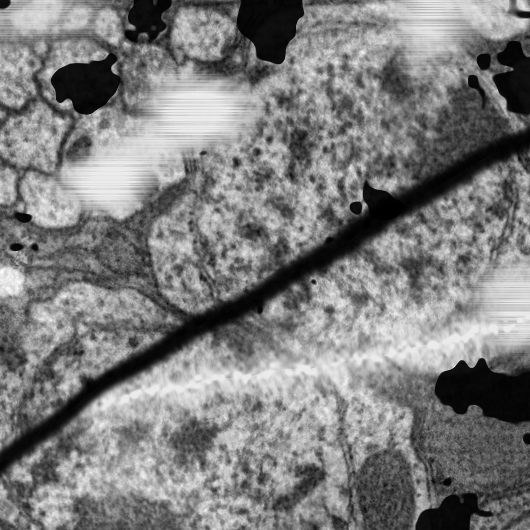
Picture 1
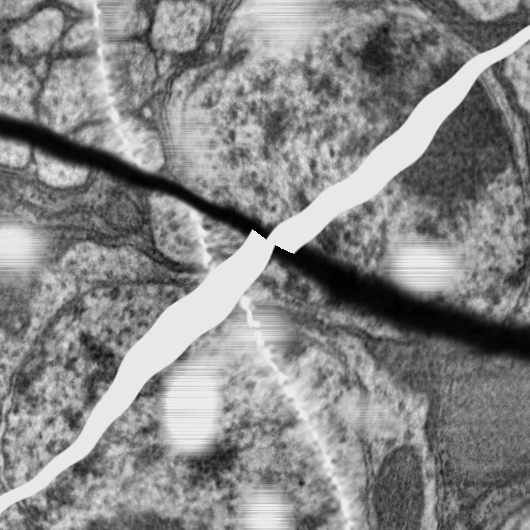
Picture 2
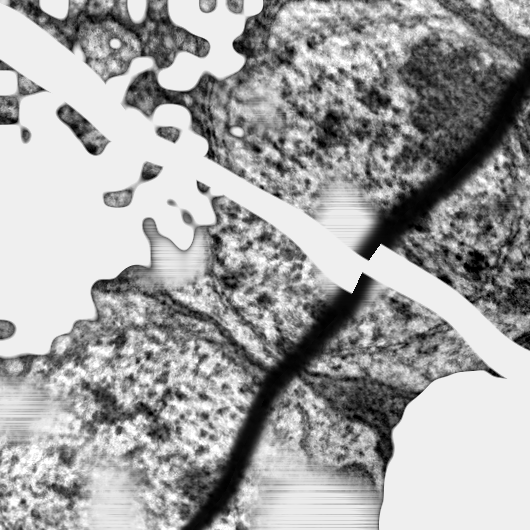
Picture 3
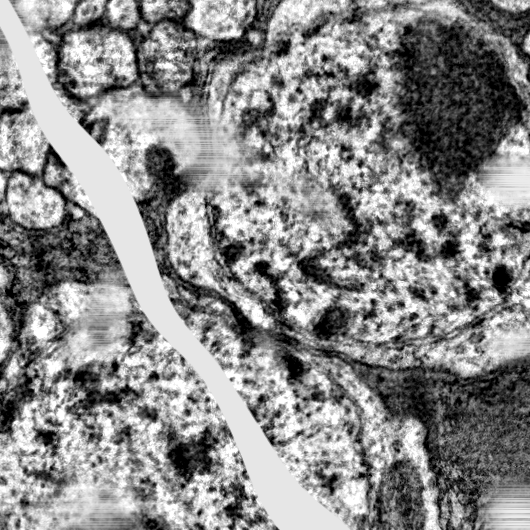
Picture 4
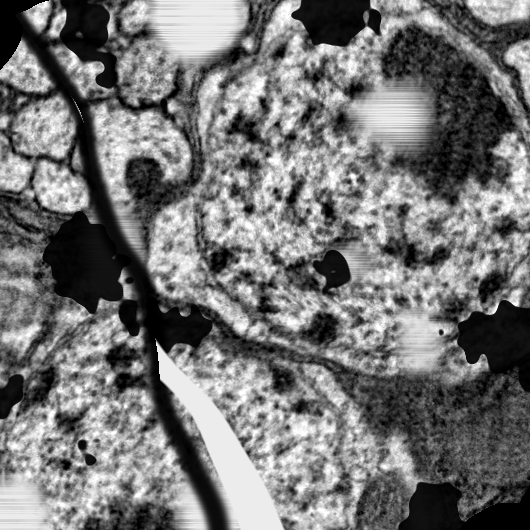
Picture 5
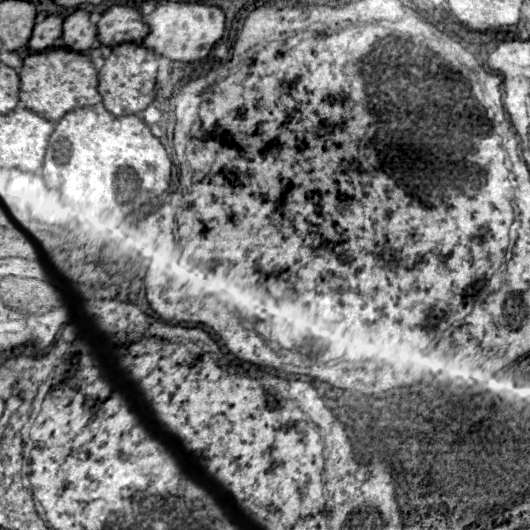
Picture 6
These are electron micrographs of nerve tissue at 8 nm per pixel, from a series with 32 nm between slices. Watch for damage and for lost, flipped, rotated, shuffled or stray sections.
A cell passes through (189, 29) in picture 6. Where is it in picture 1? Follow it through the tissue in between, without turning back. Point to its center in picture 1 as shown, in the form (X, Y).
(204, 34)

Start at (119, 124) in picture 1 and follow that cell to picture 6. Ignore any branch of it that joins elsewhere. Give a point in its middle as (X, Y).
(111, 164)

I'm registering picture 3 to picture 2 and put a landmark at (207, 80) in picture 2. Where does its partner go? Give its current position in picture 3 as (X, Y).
(253, 74)

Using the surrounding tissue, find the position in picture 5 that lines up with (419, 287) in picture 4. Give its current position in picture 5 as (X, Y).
(405, 296)

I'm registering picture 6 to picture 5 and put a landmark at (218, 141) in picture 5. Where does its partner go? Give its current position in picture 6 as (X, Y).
(194, 151)

